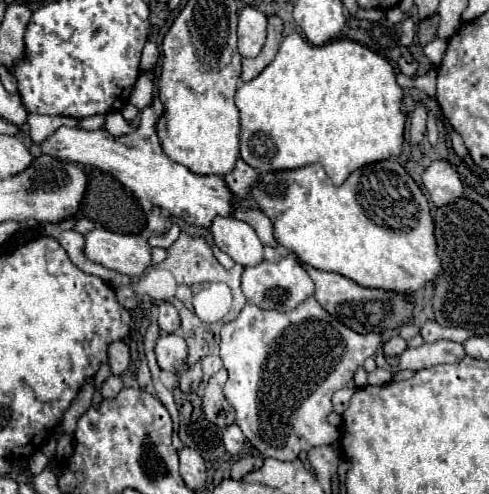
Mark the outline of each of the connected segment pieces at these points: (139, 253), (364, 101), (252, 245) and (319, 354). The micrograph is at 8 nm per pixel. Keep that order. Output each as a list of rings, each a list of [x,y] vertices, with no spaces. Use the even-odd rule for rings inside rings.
[[[95,228],[85,236],[85,256],[105,268],[111,268],[115,272],[127,274],[131,278],[137,278],[145,272],[147,266],[151,266],[151,246],[141,234],[119,234],[105,228]]]
[[[291,32],[281,42],[275,60],[235,94],[241,116],[241,158],[257,172],[301,168],[319,162],[331,182],[341,186],[349,172],[371,162],[401,156],[407,120],[401,110],[403,98],[405,94],[395,80],[393,66],[367,46],[355,40],[333,40],[323,46],[313,46],[297,32]]]
[[[217,216],[209,228],[213,242],[241,266],[253,266],[263,260],[263,244],[255,230],[231,216]]]
[[[309,298],[293,312],[261,310],[255,304],[247,304],[233,322],[221,328],[219,348],[221,360],[229,372],[223,392],[235,408],[237,426],[265,458],[291,462],[299,456],[299,452],[309,452],[315,446],[339,440],[339,430],[327,422],[327,416],[333,410],[331,396],[335,390],[345,388],[353,380],[355,370],[365,362],[365,358],[375,356],[381,348],[381,334],[357,334],[329,316],[315,298]],[[273,414],[281,416],[281,426],[277,428],[269,422]]]

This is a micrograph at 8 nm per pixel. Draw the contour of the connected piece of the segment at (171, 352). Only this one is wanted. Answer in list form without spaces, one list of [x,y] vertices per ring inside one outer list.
[[[163,332],[157,340],[155,354],[157,354],[157,362],[161,370],[181,372],[187,358],[187,344],[179,334]]]

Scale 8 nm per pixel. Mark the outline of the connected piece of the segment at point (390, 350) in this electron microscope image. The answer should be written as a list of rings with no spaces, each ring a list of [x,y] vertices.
[[[393,336],[383,344],[383,354],[385,356],[401,356],[401,352],[407,348],[405,340],[401,336]]]

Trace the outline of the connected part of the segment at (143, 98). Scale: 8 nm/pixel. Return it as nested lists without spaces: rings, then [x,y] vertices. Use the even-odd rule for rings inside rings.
[[[145,70],[139,74],[139,80],[137,80],[133,94],[131,94],[131,100],[129,100],[137,108],[145,108],[145,106],[153,104],[153,86],[155,86],[153,76],[155,76],[153,70]]]

